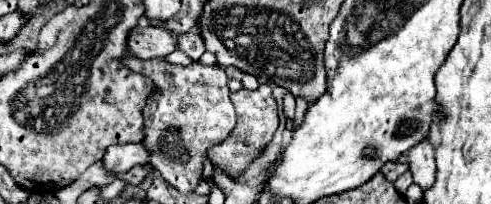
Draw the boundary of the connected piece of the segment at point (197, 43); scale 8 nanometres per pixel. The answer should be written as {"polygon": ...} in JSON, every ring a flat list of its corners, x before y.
{"polygon":[[187,32,177,36,177,46,193,60,199,60,205,54,205,44,199,32]]}

